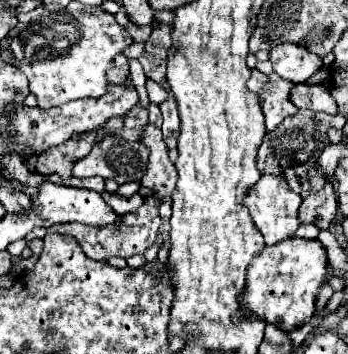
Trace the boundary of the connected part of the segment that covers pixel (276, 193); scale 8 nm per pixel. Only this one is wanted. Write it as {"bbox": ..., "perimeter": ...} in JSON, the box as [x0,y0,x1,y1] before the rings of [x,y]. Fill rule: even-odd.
{"bbox":[245,177,301,245],"perimeter":[[[261,177],[257,181],[257,185],[253,185],[253,191],[249,191],[249,195],[245,197],[245,205],[247,205],[249,213],[251,213],[253,223],[257,225],[257,229],[265,237],[265,245],[275,245],[275,243],[279,243],[283,239],[293,237],[295,231],[301,225],[301,221],[297,217],[301,197],[297,193],[289,191],[285,181],[281,181],[279,177]]]}

